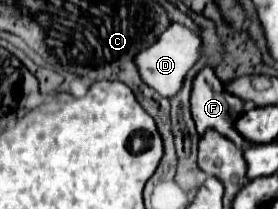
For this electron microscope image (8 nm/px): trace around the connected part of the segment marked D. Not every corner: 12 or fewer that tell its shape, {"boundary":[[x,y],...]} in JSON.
{"boundary":[[173,24],[135,62],[171,98],[203,56],[203,40]]}

